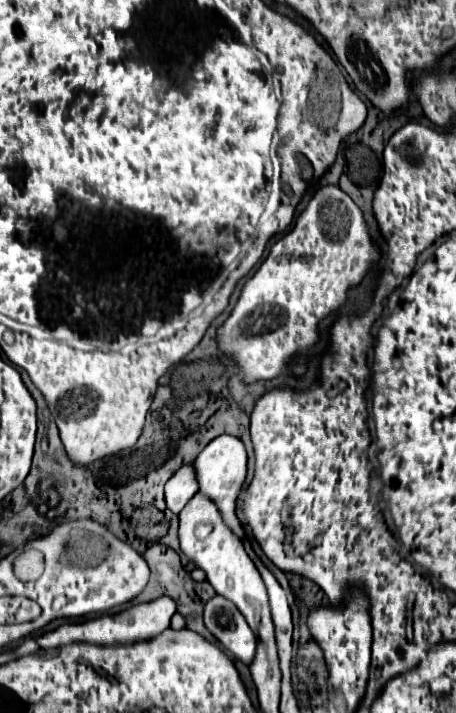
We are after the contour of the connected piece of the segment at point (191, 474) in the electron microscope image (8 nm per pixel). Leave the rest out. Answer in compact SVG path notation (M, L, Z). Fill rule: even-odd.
M182 465L166 483L166 505L172 513L180 513L182 507L198 493L198 479L194 465Z

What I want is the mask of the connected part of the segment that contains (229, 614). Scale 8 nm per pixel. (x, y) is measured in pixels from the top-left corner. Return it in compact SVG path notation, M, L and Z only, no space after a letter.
M214 595L212 601L204 605L204 623L206 629L242 663L252 663L256 637L232 601L222 595Z

